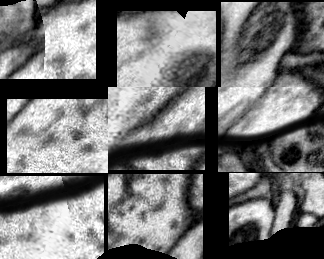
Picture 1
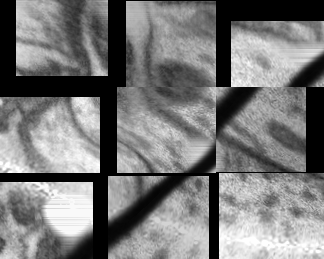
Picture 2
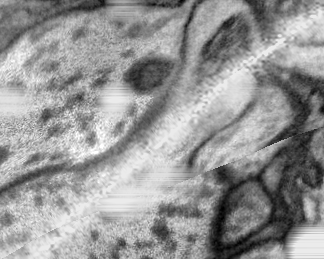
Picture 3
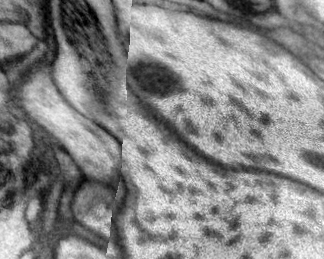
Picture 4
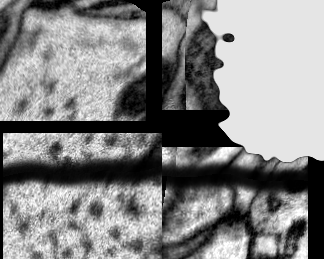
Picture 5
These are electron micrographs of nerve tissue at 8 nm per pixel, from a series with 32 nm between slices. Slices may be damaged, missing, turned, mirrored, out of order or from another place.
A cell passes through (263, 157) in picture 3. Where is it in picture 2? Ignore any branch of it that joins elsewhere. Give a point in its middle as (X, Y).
(50, 130)

